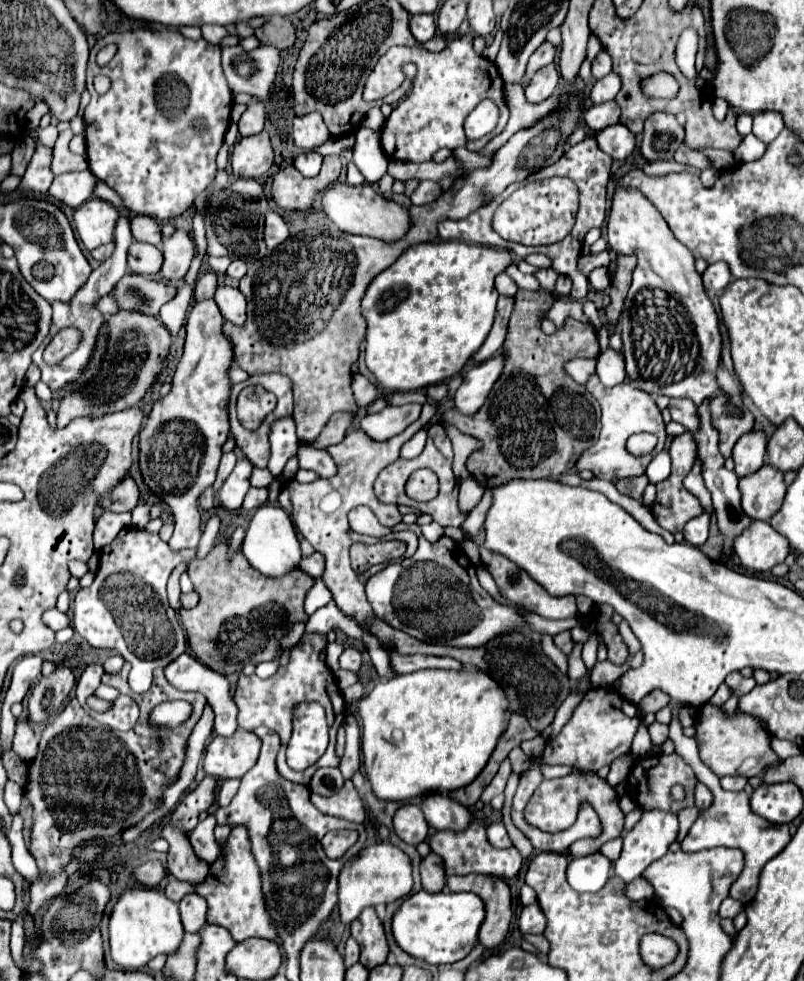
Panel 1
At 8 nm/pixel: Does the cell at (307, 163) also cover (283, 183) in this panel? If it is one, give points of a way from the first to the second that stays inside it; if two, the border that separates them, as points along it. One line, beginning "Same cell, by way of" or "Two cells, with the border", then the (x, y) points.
Two cells, with the border (293, 164), (306, 178), (311, 178), (315, 177), (315, 175), (318, 175), (320, 173), (324, 158)

